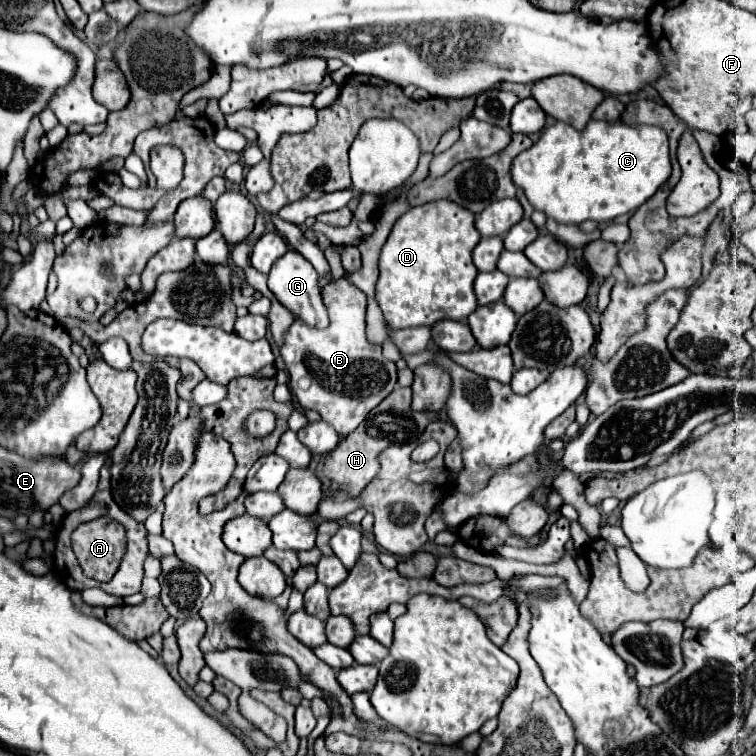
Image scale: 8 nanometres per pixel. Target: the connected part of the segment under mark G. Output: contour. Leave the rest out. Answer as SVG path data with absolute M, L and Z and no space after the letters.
M290 249L284 257L280 257L272 265L272 269L268 273L268 287L276 295L276 299L282 305L286 305L298 319L302 319L314 327L326 327L328 325L326 307L322 303L322 291L318 287L318 273L298 251Z

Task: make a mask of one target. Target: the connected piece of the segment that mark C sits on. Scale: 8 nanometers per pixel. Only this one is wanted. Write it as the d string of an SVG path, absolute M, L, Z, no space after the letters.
M590 121L588 125L586 125L586 129L584 131L576 131L572 125L566 125L566 123L554 123L552 127L546 127L544 131L542 131L542 135L540 135L540 139L530 147L530 149L526 149L524 153L520 153L514 161L512 161L512 181L518 185L518 187L522 187L524 189L524 193L526 193L526 197L528 197L528 201L532 203L532 207L534 209L540 209L540 211L544 211L548 217L552 217L552 219L556 219L556 221L562 221L562 223L582 223L582 221L588 221L588 219L594 219L594 221L598 221L598 223L602 223L602 221L612 221L612 219L616 219L618 215L624 215L624 213L632 213L632 211L636 211L644 201L648 201L666 181L668 181L668 177L670 177L670 157L668 157L668 137L666 137L666 131L664 129L658 129L658 127L654 127L654 125L626 125L624 121L612 121L612 123L608 123L608 121Z

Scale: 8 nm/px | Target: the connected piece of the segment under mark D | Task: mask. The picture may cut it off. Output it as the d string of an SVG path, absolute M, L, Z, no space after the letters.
M440 199L412 207L400 215L380 253L380 279L376 301L392 331L404 327L432 327L440 319L466 319L476 307L474 279L478 269L472 263L472 249L480 233L474 227L474 213Z

